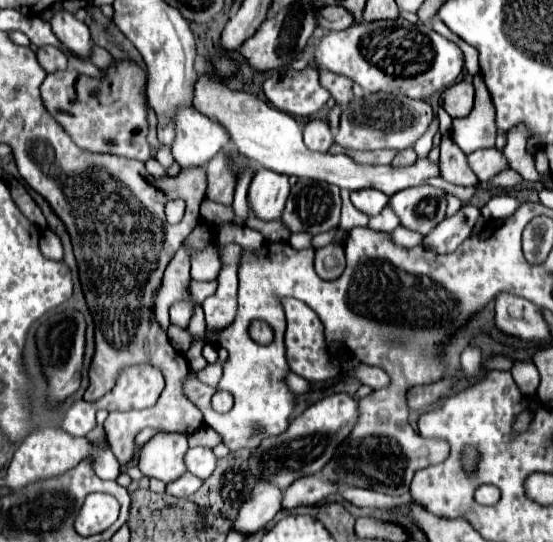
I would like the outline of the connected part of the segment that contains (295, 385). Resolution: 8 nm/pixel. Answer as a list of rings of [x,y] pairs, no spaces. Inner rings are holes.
[[[287,373],[285,383],[287,383],[287,387],[293,393],[307,393],[309,391],[309,381],[303,379],[303,377],[299,377],[299,375],[295,375],[295,373]]]

